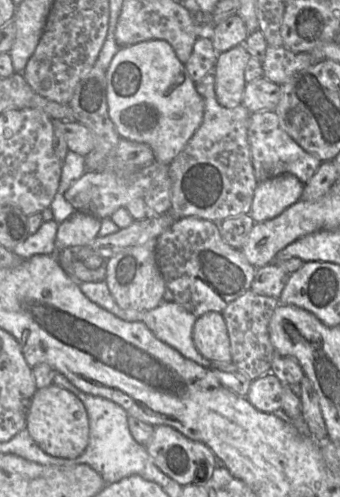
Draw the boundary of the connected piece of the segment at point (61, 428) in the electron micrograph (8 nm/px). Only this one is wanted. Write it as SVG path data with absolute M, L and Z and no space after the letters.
M54 383L35 392L27 413L26 429L44 452L57 458L77 458L89 443L89 419L83 403Z

